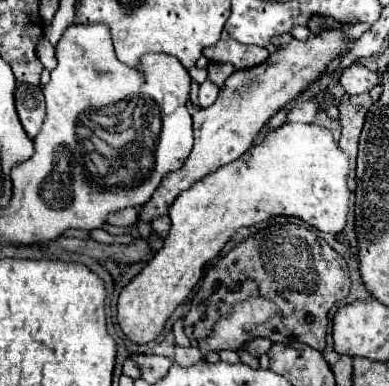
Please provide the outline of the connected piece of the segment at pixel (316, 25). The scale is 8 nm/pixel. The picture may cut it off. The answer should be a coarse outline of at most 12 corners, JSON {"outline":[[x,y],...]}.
{"outline":[[312,16],[308,28],[314,34],[341,24],[330,17]]}

